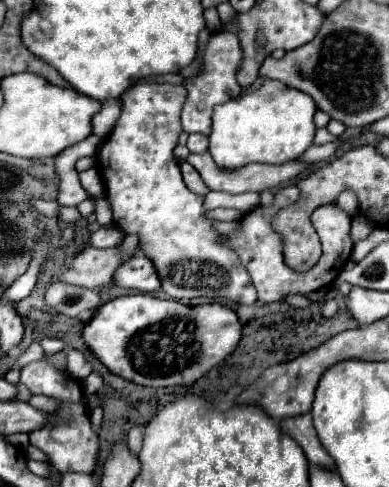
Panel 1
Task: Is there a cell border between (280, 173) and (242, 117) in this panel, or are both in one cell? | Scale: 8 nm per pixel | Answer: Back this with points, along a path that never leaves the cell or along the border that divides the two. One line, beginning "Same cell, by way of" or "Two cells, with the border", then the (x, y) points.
Two cells, with the border (208, 151), (213, 157), (215, 164), (219, 168), (227, 170), (236, 170), (252, 163), (283, 163), (287, 162), (287, 160), (299, 159)

